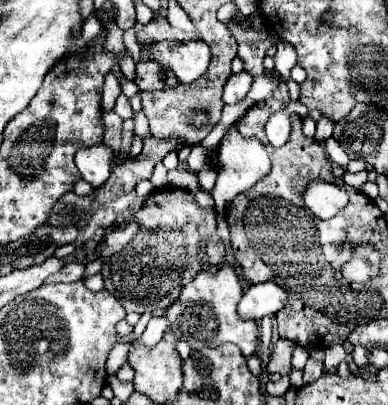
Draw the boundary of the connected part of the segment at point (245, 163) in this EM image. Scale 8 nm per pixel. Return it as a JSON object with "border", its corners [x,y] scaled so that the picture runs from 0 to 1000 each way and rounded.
{"border":[[[611,301],[595,306],[595,316],[580,326],[580,336],[564,356],[564,370],[559,370],[559,390],[564,390],[564,440],[544,474],[559,514],[580,514],[616,474],[642,469],[652,454],[662,454],[673,440],[683,440],[698,420],[698,400],[693,400],[688,370],[678,370],[678,356],[652,341],[626,341],[611,321]]]}

